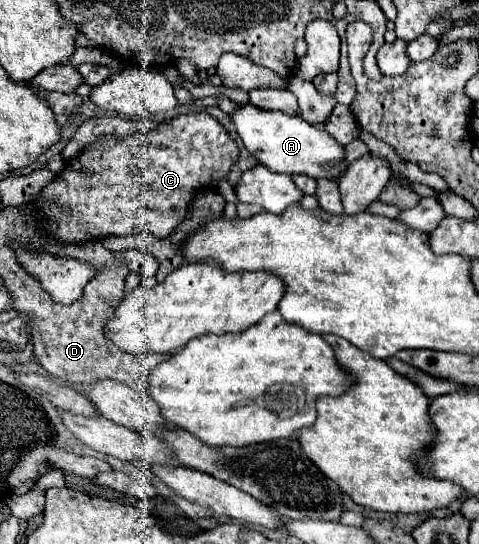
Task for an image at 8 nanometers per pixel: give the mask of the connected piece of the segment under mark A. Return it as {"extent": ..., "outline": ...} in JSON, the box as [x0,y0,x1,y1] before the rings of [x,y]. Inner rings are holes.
{"extent":[230,105,346,181],"outline":[[[242,105],[230,113],[238,135],[242,137],[246,149],[268,169],[286,175],[308,175],[312,179],[332,179],[338,181],[346,169],[344,145],[340,145],[326,129],[318,129],[304,123],[300,115],[284,115],[280,111],[264,111],[254,105]],[[344,161],[344,163],[342,163]]]}

